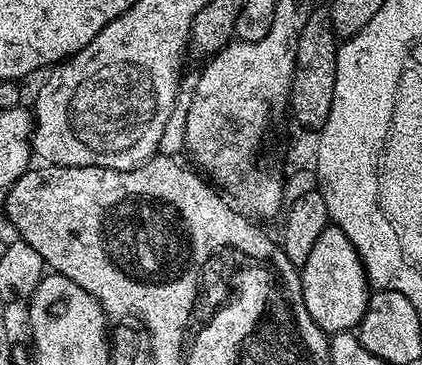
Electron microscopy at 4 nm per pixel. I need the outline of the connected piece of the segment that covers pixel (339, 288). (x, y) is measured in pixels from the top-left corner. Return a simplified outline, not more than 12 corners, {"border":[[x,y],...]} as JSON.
{"border":[[328,226],[300,269],[320,330],[357,328],[372,288],[348,237]]}

